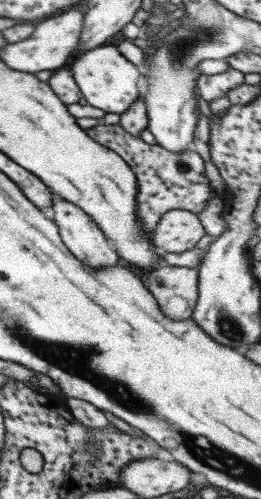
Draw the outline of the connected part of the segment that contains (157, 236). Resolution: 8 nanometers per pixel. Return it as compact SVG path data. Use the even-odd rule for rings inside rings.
M174 209L165 212L151 234L151 241L162 253L182 253L194 249L202 236L206 235L198 215L187 210Z

